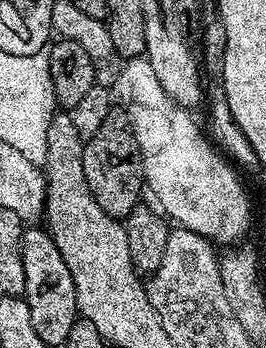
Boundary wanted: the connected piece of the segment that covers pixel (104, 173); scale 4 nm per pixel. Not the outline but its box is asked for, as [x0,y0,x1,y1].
[83,107,145,219]

